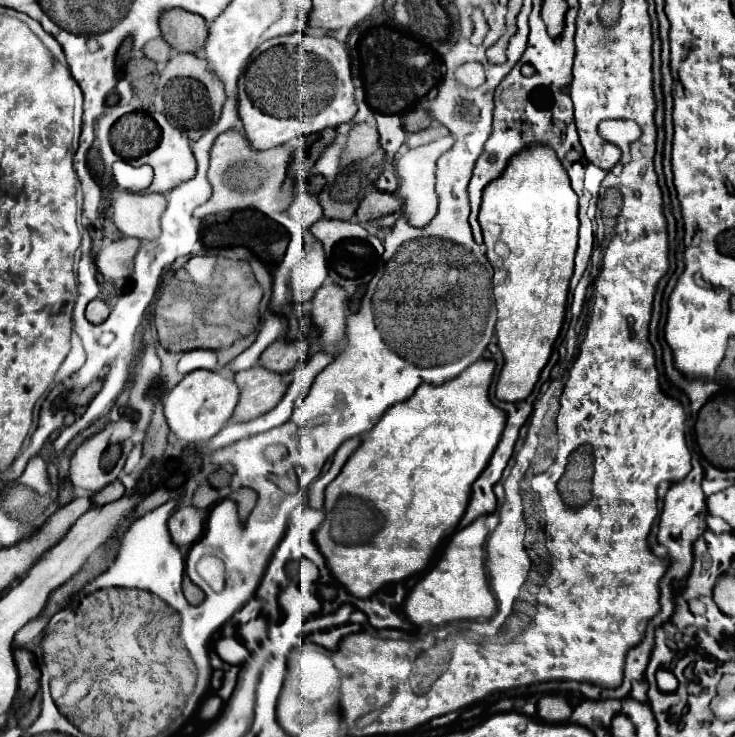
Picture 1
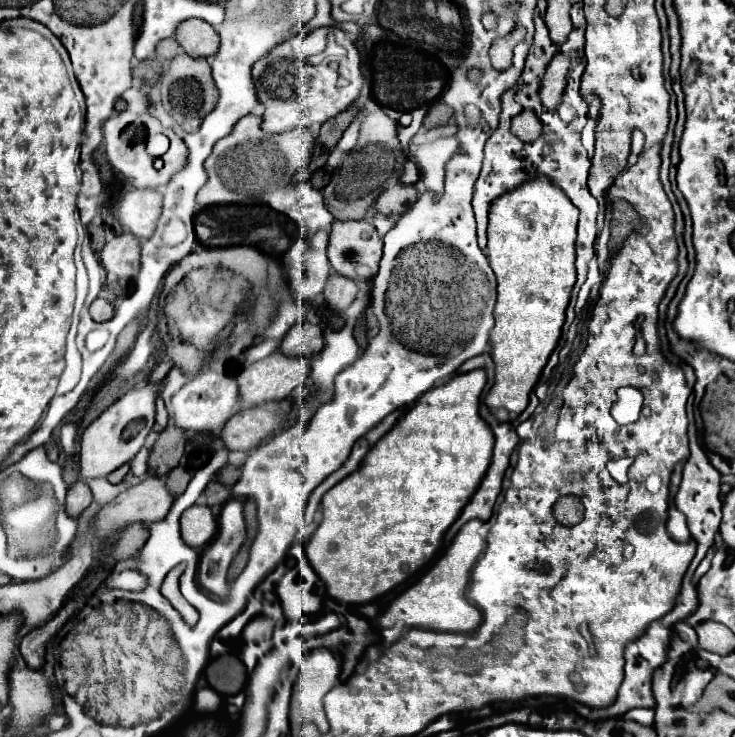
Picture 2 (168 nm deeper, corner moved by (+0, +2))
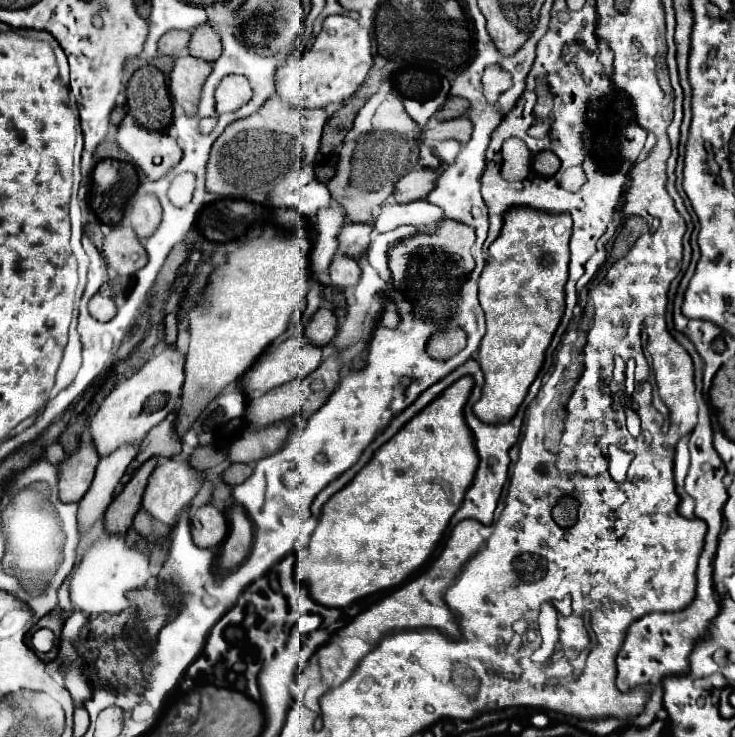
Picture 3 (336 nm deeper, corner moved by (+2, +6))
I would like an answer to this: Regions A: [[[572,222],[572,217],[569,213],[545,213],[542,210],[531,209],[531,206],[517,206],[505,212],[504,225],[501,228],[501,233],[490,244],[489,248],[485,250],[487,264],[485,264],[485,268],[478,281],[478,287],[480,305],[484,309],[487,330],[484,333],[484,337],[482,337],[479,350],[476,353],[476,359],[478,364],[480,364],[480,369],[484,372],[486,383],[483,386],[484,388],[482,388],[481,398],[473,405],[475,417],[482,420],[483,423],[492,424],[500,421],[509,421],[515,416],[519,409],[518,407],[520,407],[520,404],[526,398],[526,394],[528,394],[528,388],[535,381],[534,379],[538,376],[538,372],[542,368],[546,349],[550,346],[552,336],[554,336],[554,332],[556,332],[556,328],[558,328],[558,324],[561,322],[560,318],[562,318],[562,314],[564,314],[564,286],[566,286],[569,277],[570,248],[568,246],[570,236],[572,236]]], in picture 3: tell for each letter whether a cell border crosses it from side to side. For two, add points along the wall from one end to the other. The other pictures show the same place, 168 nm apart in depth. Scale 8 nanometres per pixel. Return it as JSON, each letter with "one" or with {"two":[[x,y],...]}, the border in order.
{"A":"one"}

